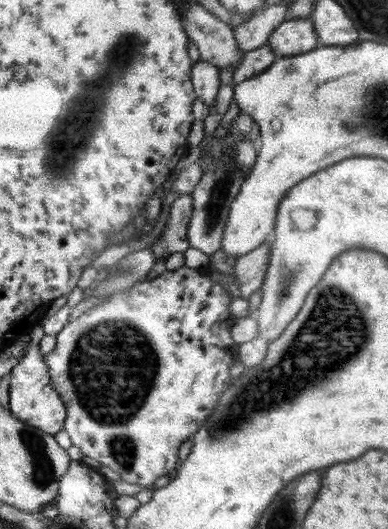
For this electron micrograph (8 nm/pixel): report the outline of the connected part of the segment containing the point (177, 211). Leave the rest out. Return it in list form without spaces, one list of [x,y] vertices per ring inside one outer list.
[[[181,194],[170,202],[169,219],[165,228],[157,237],[157,242],[151,245],[155,259],[158,261],[164,255],[184,252],[190,245],[187,241],[187,232],[192,214],[192,197]]]

